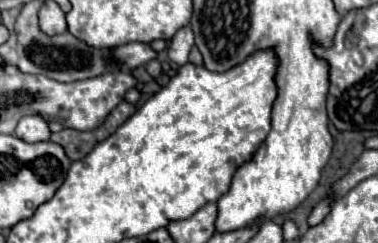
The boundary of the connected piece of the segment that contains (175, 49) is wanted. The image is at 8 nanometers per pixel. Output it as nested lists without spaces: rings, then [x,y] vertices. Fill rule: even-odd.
[[[184,26],[180,28],[174,38],[170,40],[170,46],[168,46],[168,58],[172,62],[176,62],[178,66],[184,66],[188,62],[188,54],[194,46],[194,36],[192,36],[192,30],[190,26]]]

